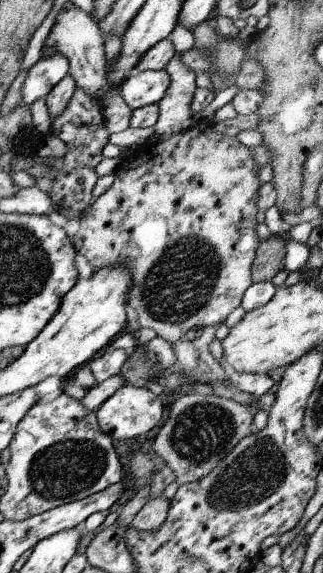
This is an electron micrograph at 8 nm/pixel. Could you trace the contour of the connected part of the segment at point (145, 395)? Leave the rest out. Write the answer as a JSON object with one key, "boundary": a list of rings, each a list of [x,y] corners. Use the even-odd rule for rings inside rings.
{"boundary":[[[124,385],[96,410],[100,430],[112,439],[133,439],[149,433],[163,417],[163,403],[153,389]]]}

